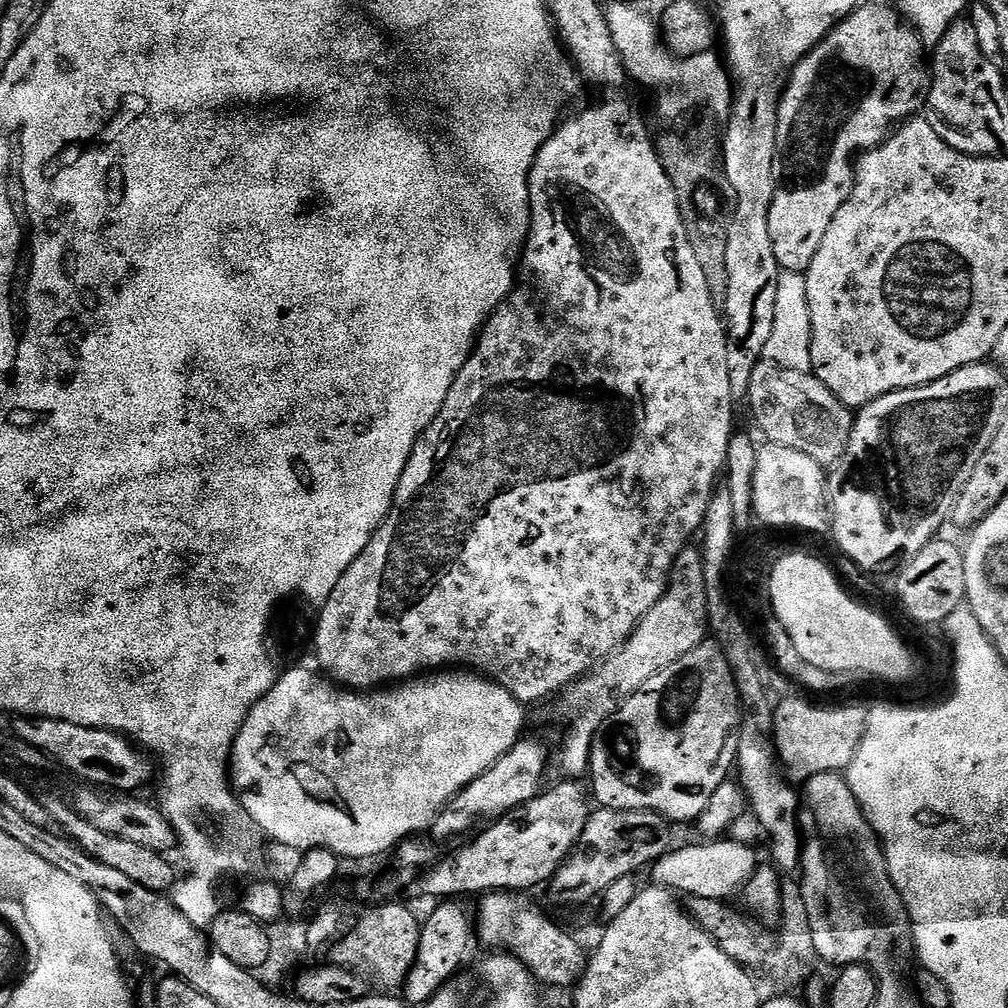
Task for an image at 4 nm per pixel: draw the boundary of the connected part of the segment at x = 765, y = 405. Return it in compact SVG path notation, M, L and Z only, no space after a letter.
M761 359L753 368L750 374L750 384L748 386L747 407L752 407L752 416L756 419L756 424L760 427L760 432L765 441L778 446L789 447L790 450L802 451L814 458L823 466L835 464L840 455L844 453L844 443L848 440L849 425L844 424L846 409L817 376L811 372L799 372L793 368L784 368L774 360Z

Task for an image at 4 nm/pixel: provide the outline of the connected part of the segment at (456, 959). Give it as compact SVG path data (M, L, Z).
M448 898L440 904L423 921L421 941L418 943L417 958L402 988L405 1001L416 1006L423 1006L427 1000L434 998L438 990L453 979L460 968L460 963L468 956L474 944L474 920L463 908L463 903Z

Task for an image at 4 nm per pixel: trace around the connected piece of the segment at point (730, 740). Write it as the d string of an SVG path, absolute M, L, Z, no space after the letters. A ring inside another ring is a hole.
M705 642L697 646L694 650L690 650L682 658L678 658L670 666L666 666L658 674L654 674L645 682L637 692L627 697L617 707L614 713L614 719L611 721L612 733L607 732L607 727L600 727L596 732L596 737L592 740L592 758L590 761L590 777L592 776L592 788L590 784L590 792L594 797L595 803L600 808L612 808L618 810L650 810L657 812L669 822L675 820L692 820L699 821L702 810L706 808L706 802L710 802L710 794L714 794L714 790L718 790L718 786L722 786L729 779L728 771L734 768L737 763L736 751L739 746L740 725L742 721L742 701L740 692L736 687L736 680L733 676L733 668L729 663L725 649L720 648L711 642Z

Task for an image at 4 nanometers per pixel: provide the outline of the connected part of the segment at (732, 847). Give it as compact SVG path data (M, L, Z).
M721 838L699 842L700 844L688 844L685 848L673 847L657 857L651 865L651 883L656 886L665 886L685 897L697 896L698 898L714 898L727 901L741 891L748 883L749 876L756 871L758 861L756 856L744 844L736 840Z

